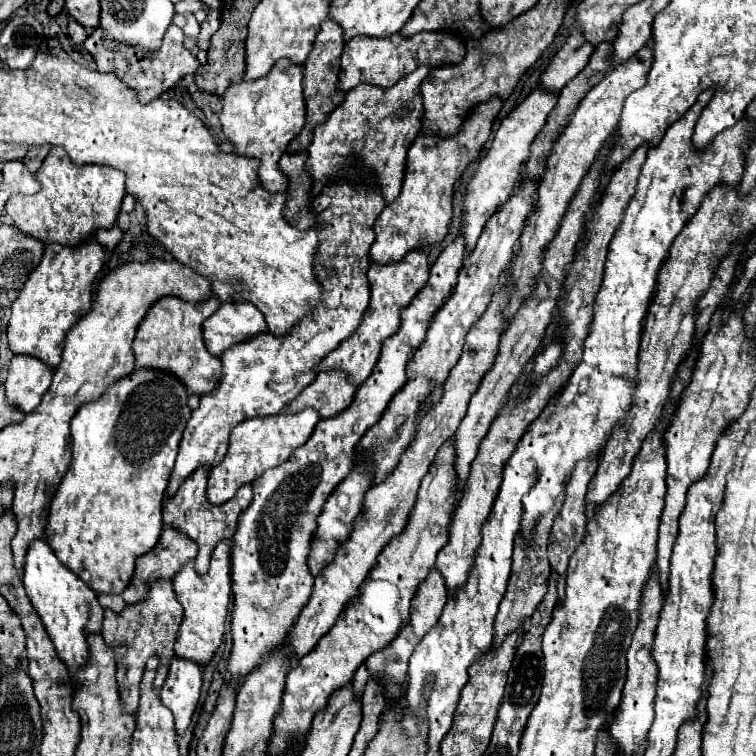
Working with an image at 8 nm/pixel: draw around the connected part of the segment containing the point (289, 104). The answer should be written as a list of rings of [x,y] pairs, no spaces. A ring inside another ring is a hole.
[[[277,60],[267,76],[261,80],[229,86],[221,100],[223,112],[219,120],[223,134],[235,144],[235,152],[259,158],[259,180],[263,188],[269,192],[283,192],[289,186],[289,178],[281,172],[279,158],[305,124],[303,66],[291,64],[291,60]]]

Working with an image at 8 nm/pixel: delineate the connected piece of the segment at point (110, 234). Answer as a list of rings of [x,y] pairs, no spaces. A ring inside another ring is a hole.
[[[115,224],[115,226],[113,226],[113,228],[109,228],[109,230],[97,230],[97,232],[95,232],[95,236],[97,236],[97,240],[101,240],[101,244],[103,244],[103,246],[107,246],[109,250],[113,250],[113,248],[115,248],[115,244],[121,240],[123,230]]]

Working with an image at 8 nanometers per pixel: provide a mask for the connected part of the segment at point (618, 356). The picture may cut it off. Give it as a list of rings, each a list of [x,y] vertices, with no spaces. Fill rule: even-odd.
[[[711,90],[703,92],[697,104],[693,104],[693,108],[689,108],[681,120],[667,128],[661,144],[649,150],[635,194],[609,244],[605,274],[595,300],[593,328],[585,340],[583,360],[573,370],[569,384],[565,384],[565,388],[555,396],[551,414],[547,418],[549,430],[539,438],[533,454],[539,476],[535,488],[523,496],[521,518],[521,536],[527,546],[531,546],[533,528],[537,526],[539,518],[553,508],[555,498],[563,492],[577,462],[595,460],[601,456],[609,436],[623,424],[623,418],[633,404],[637,392],[637,352],[641,328],[649,300],[655,292],[657,272],[665,262],[673,240],[695,216],[703,198],[715,186],[737,186],[741,182],[741,144],[745,144],[745,138],[751,136],[751,126],[747,120],[741,120],[733,128],[717,134],[705,152],[695,152],[691,144],[697,116],[711,94]]]

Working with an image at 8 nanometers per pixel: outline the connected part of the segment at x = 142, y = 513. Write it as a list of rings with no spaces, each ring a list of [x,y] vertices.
[[[135,368],[133,374],[113,382],[101,398],[83,404],[71,420],[73,460],[51,502],[45,538],[57,558],[97,594],[121,594],[133,576],[135,560],[159,542],[163,530],[161,500],[173,472],[183,430],[191,418],[187,400],[185,384],[171,372]]]

